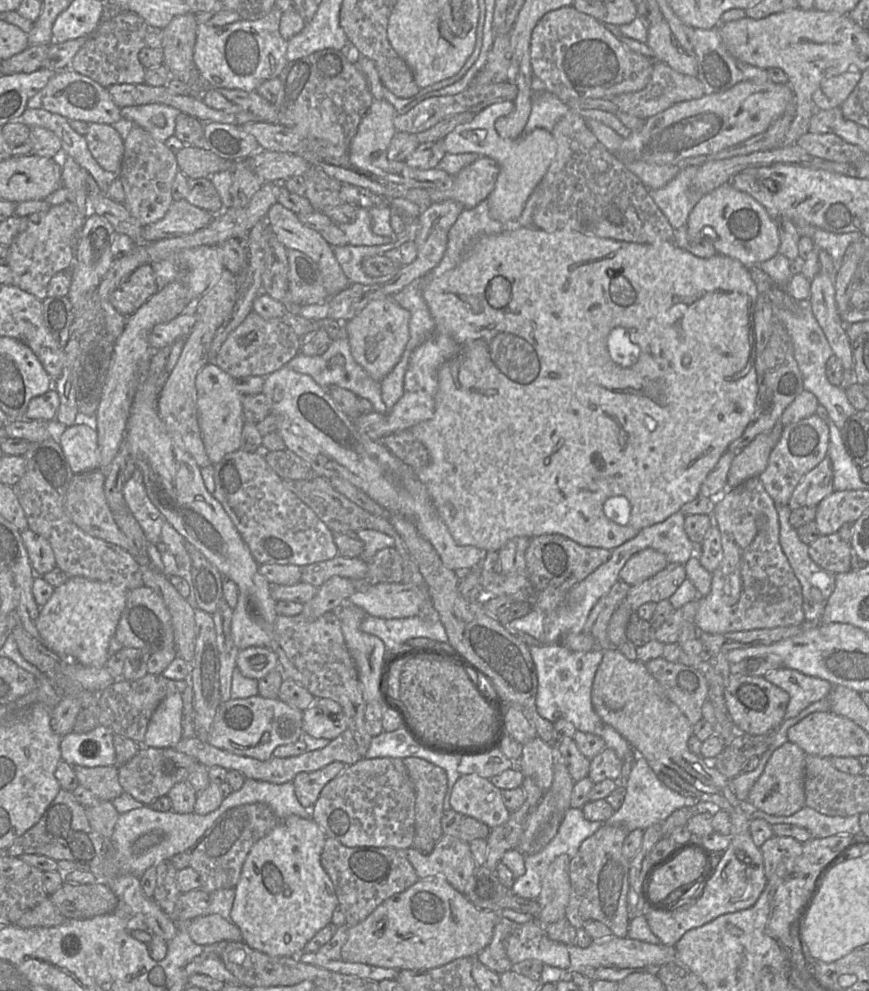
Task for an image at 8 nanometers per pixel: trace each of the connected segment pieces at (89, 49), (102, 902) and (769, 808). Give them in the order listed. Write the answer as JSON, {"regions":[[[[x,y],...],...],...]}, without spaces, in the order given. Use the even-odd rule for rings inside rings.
{"regions":[[[[120,12],[100,22],[98,28],[73,57],[69,69],[85,75],[107,88],[114,84],[142,84],[146,68],[140,63],[138,54],[145,46],[145,35],[150,26],[133,12]]],[[[103,882],[93,884],[64,884],[48,896],[67,919],[84,920],[112,913],[118,897]]],[[[789,741],[777,748],[751,788],[746,805],[773,816],[790,816],[801,810],[805,806],[805,757],[806,753]]]]}

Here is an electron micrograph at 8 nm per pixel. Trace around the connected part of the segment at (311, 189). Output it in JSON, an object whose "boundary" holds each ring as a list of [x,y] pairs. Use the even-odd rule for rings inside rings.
{"boundary":[[[311,166],[302,176],[306,183],[304,196],[309,199],[315,211],[344,203],[340,197],[342,183],[321,168]]]}

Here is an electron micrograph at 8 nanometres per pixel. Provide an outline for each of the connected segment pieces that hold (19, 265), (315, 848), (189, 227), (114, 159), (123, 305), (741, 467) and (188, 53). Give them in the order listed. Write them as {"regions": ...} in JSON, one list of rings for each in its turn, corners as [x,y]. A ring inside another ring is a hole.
{"regions":[[[[74,202],[51,206],[41,212],[39,222],[27,220],[27,227],[8,246],[6,265],[13,274],[13,285],[43,301],[51,278],[62,270],[72,268],[78,234],[84,222]]],[[[291,815],[251,848],[244,862],[230,918],[240,929],[244,943],[269,956],[295,957],[318,931],[331,923],[333,912],[339,907],[334,885],[321,864],[321,854],[327,836],[313,819]]],[[[185,199],[173,201],[161,220],[143,228],[142,241],[148,244],[161,239],[190,235],[206,227],[213,218],[213,214]]],[[[90,123],[85,139],[97,163],[104,170],[119,175],[124,155],[124,140],[113,125]]],[[[144,264],[121,280],[109,301],[117,312],[128,317],[158,291],[152,264]]],[[[762,433],[740,450],[730,466],[727,489],[737,487],[750,478],[758,477],[766,469],[773,448],[769,433]]],[[[185,13],[177,15],[162,30],[163,64],[169,69],[171,77],[175,77],[185,84],[190,83],[192,71],[197,69],[193,60],[197,32],[195,14]]]]}

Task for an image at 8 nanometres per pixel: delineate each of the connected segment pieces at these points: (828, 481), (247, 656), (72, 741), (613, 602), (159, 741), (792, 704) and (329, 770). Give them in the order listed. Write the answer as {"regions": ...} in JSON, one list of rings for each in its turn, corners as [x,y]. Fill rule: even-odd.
{"regions":[[[[826,455],[799,481],[789,499],[788,506],[791,510],[804,506],[817,507],[821,500],[833,491],[832,463],[830,457]]],[[[251,646],[239,652],[236,667],[243,676],[260,680],[279,667],[277,654],[268,647]]],[[[99,724],[87,733],[71,731],[60,743],[61,758],[71,766],[115,766],[114,733]]],[[[618,580],[610,591],[601,597],[591,610],[583,629],[583,633],[591,635],[601,646],[602,650],[611,647],[607,628],[610,618],[626,598],[630,587],[622,580]]],[[[173,694],[165,698],[153,713],[143,746],[175,748],[183,739],[183,698]]],[[[785,667],[770,670],[763,677],[789,695],[784,720],[797,716],[807,706],[826,698],[832,687],[827,680]]],[[[332,762],[315,772],[299,773],[293,785],[300,804],[305,809],[313,809],[324,786],[340,775],[348,767],[342,762]]]]}

